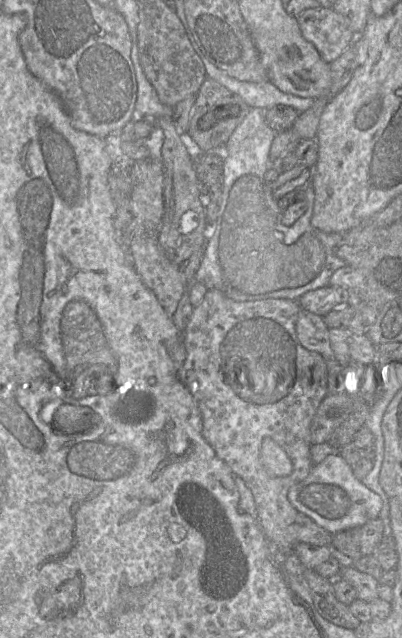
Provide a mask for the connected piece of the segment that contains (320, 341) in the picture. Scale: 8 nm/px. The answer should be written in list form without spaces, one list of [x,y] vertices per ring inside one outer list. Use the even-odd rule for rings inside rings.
[[[300,310],[295,328],[297,339],[304,349],[319,355],[327,363],[331,363],[329,329],[324,324],[323,317]]]

